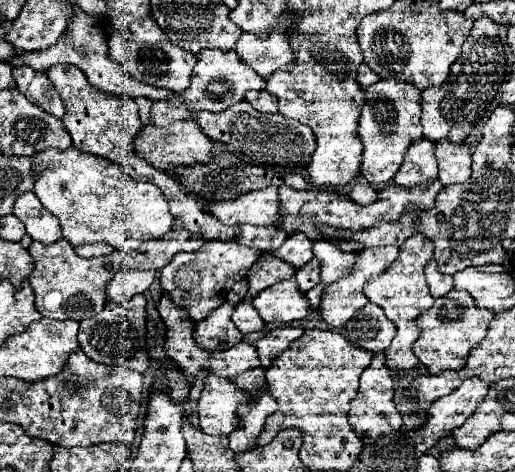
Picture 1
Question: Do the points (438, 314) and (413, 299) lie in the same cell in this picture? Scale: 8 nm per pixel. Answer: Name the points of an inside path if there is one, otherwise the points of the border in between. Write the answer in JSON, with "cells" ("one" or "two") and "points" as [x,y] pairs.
{"cells":"two","points":[[421,363],[412,348],[414,342],[420,337],[421,332],[416,322],[425,311],[432,308],[435,299]]}

